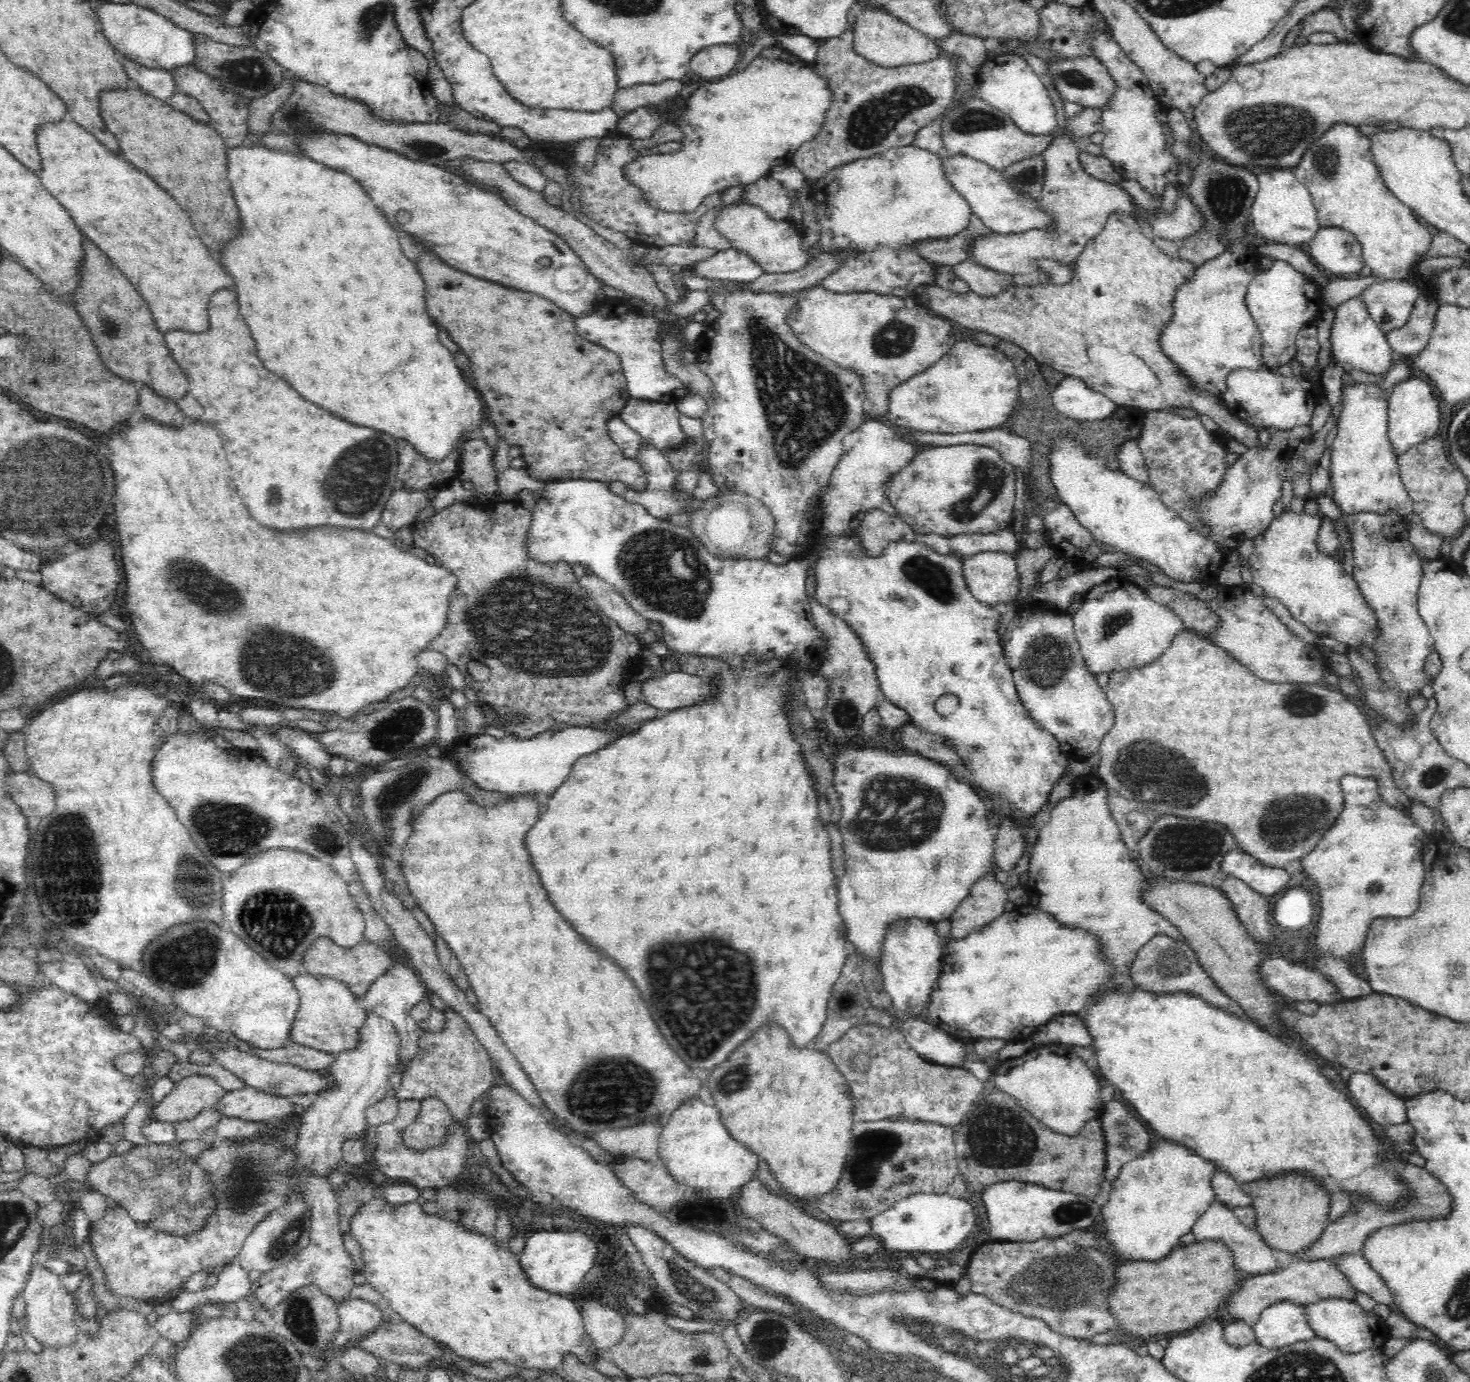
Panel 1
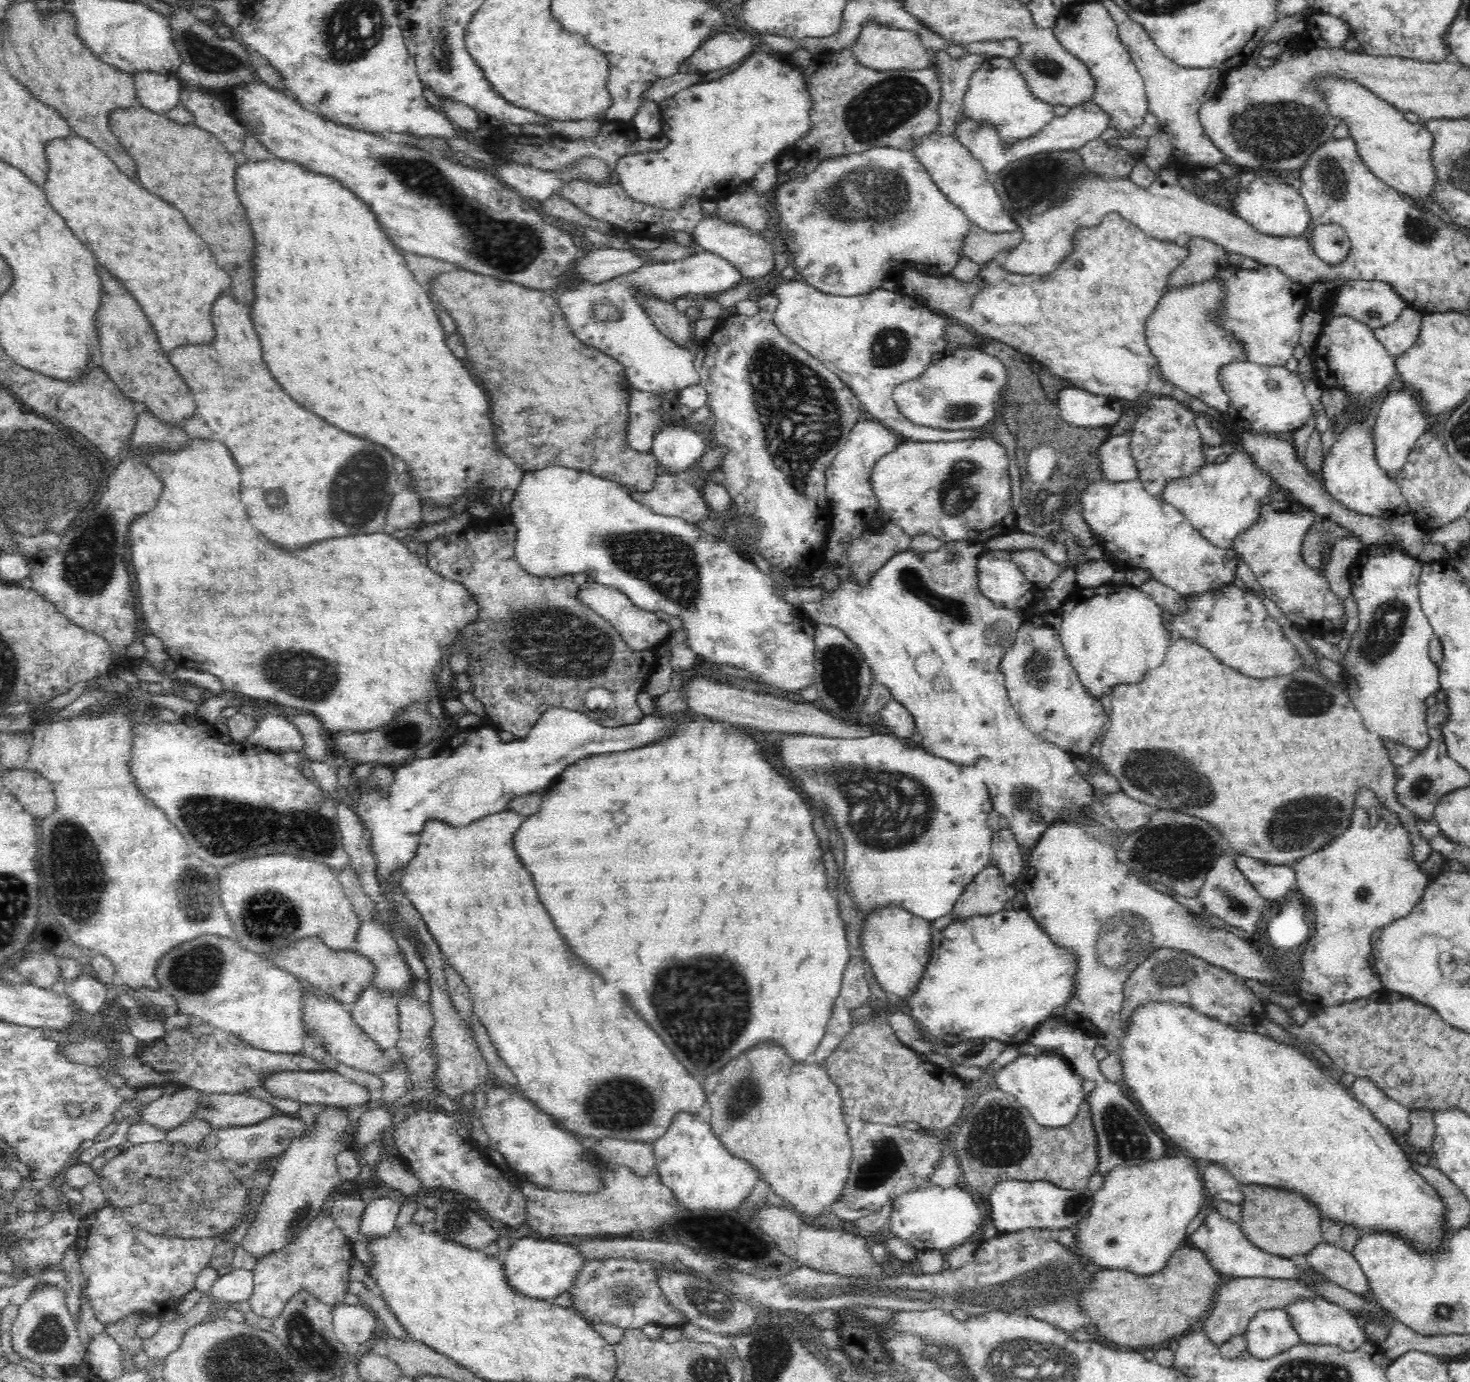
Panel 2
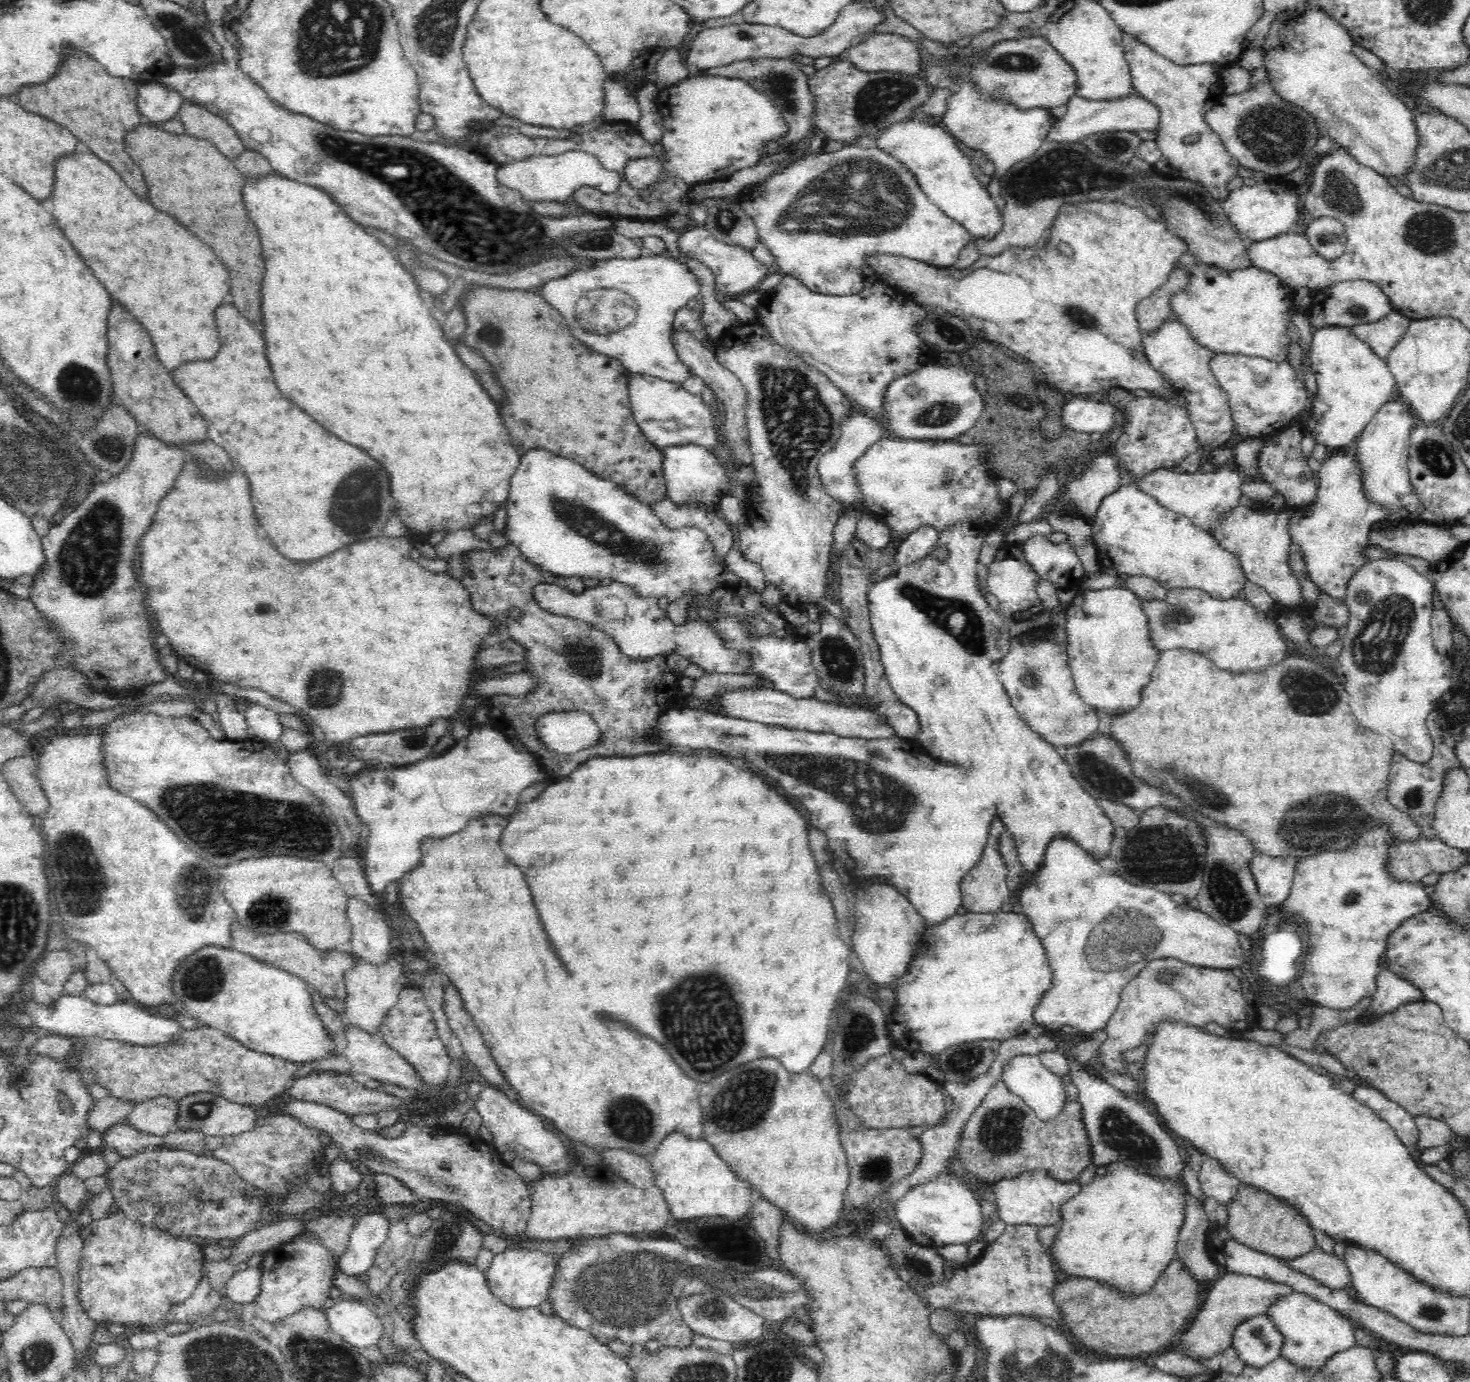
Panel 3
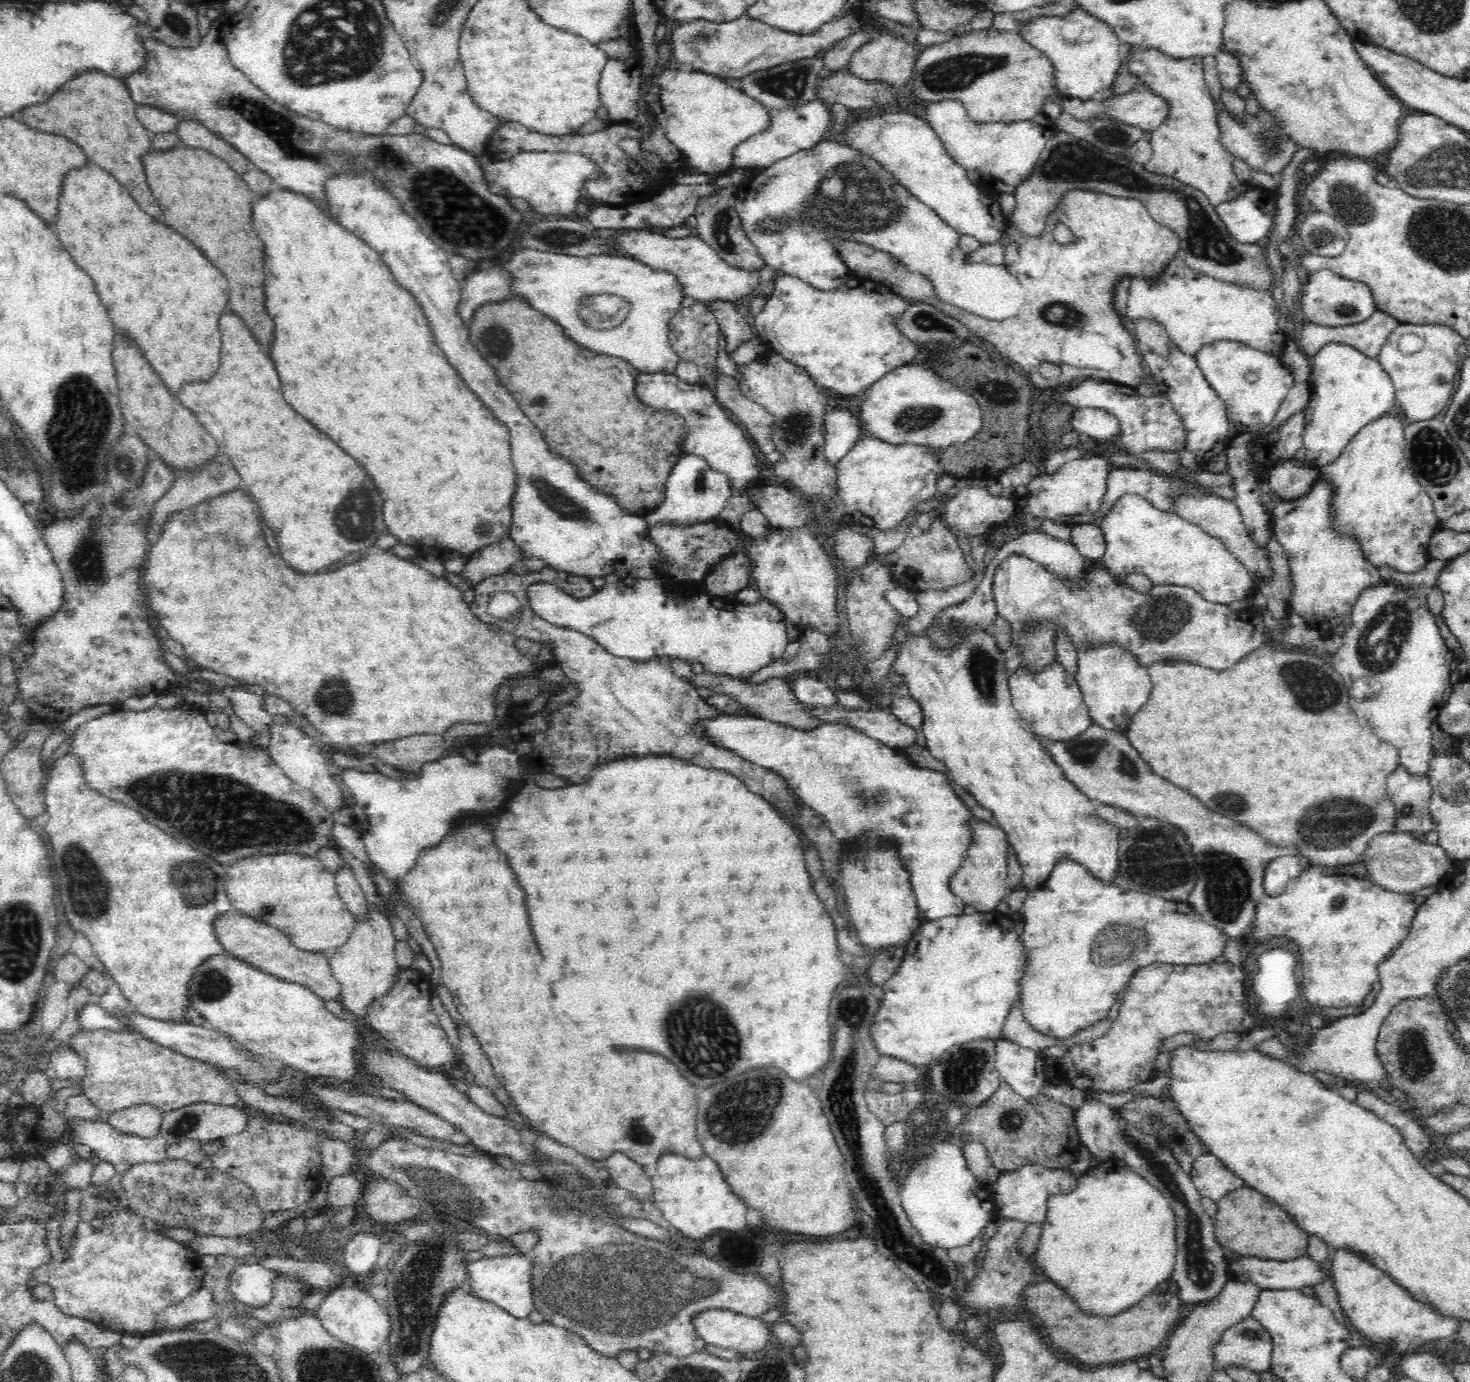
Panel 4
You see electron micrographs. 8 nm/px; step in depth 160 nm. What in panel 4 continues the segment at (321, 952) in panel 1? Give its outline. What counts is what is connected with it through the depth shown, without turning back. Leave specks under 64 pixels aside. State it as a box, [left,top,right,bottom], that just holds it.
[214,908,341,1001]

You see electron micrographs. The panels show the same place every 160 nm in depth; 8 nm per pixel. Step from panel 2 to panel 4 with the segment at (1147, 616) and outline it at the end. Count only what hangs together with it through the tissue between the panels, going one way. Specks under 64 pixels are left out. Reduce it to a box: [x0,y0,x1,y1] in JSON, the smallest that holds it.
[1075,643,1153,733]

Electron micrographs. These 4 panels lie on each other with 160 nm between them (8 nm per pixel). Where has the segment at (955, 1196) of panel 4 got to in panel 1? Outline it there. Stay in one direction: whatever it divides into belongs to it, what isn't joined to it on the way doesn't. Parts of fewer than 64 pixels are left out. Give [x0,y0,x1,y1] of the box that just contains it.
[872,1194,976,1254]

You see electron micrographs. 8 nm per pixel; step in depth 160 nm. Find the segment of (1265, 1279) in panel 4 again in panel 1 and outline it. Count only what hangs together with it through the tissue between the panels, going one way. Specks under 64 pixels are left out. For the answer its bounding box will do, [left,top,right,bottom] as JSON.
[1334,1253,1394,1304]

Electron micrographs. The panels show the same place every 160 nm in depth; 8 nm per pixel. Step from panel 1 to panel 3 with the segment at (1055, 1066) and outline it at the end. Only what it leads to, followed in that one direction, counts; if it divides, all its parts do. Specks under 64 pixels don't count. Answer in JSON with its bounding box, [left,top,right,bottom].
[1002,1054,1066,1120]

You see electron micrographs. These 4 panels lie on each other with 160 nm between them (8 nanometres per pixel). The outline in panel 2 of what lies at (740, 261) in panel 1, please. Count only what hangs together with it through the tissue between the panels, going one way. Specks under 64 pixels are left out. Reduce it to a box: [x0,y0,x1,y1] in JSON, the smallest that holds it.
[558,251,743,396]

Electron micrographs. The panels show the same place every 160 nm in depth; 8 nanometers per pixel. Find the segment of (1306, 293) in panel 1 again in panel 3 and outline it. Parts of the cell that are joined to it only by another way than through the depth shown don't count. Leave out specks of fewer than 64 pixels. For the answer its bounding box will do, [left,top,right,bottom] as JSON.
[1170,259,1295,363]

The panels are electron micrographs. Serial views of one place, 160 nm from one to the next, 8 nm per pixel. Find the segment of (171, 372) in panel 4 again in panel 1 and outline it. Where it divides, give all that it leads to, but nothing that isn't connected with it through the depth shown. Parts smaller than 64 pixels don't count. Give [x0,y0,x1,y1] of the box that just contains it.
[37,118,234,333]

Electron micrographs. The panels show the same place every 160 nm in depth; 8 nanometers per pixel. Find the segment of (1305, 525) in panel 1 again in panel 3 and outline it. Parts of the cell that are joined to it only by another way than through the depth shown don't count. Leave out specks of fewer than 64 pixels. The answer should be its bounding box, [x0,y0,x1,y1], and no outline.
[1209,505,1316,618]

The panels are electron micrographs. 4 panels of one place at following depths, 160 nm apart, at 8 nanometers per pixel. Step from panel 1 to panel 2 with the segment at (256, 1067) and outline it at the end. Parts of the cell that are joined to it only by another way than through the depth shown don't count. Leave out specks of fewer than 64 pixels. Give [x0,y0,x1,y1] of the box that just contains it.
[263,1068,376,1108]

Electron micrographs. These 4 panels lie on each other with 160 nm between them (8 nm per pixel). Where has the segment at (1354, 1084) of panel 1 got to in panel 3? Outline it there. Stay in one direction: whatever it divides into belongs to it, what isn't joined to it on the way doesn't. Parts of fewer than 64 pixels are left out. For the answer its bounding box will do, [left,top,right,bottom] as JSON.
[1352,1086,1419,1148]

